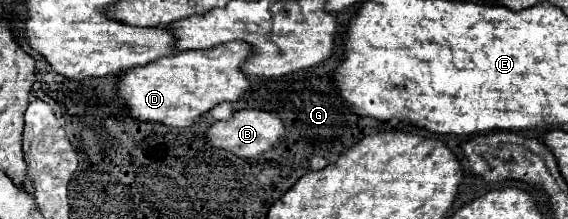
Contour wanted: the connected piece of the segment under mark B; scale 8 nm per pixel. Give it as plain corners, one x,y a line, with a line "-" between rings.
238,110
230,120
214,122
208,128
206,136
212,142
212,146
224,148
224,150
228,150
228,152
232,152
236,156
242,156
242,158
254,158
254,156
260,156
266,150
274,148
274,144
278,144
286,136
286,124
274,112
264,112
264,110

